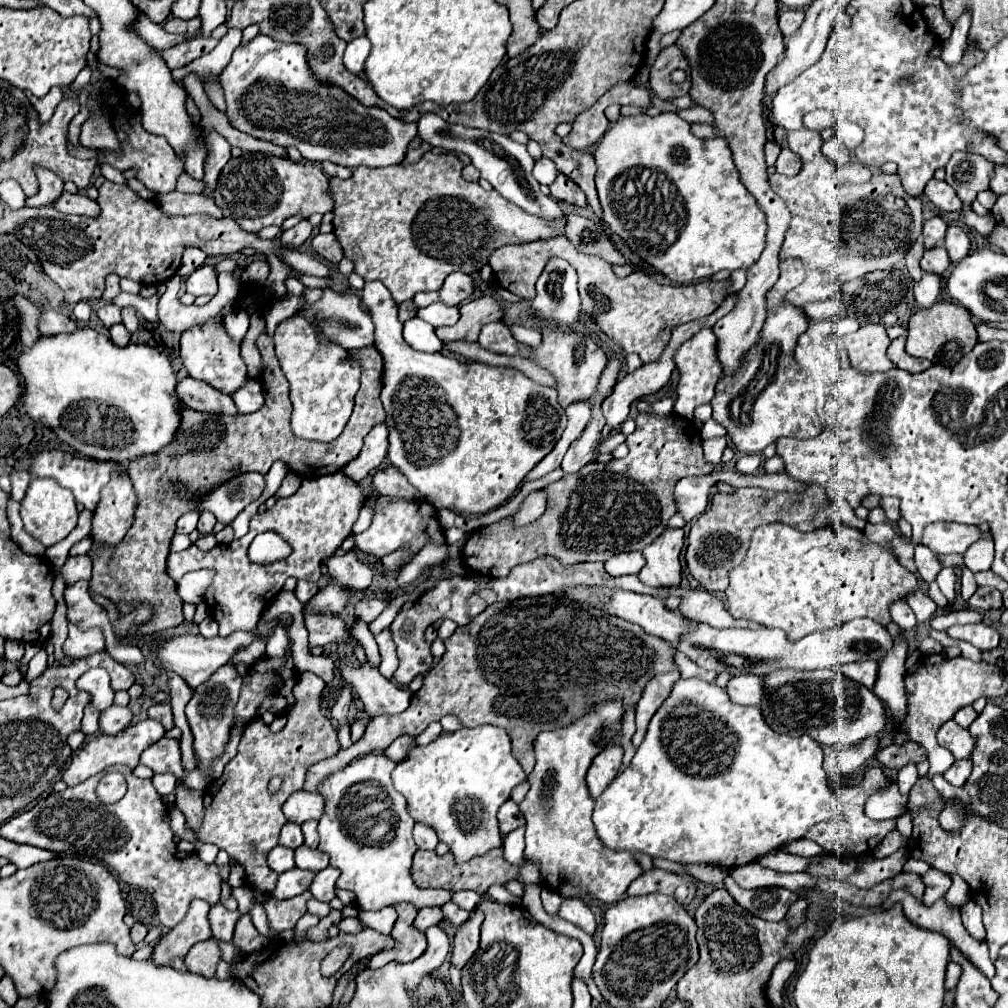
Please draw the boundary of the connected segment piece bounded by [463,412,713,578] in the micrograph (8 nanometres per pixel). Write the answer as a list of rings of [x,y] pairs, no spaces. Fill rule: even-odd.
[[[639,414],[637,416],[637,430],[627,436],[627,448],[629,454],[621,460],[611,460],[605,464],[605,468],[581,468],[575,474],[569,474],[557,482],[547,486],[549,504],[541,520],[523,526],[513,528],[509,520],[495,522],[491,526],[485,526],[471,534],[463,548],[463,564],[483,576],[503,578],[509,574],[509,570],[515,564],[531,562],[541,556],[553,556],[563,566],[571,566],[573,562],[605,562],[613,554],[619,552],[631,552],[631,550],[643,550],[649,546],[655,538],[659,538],[665,532],[667,520],[677,512],[673,488],[677,480],[683,476],[703,476],[713,472],[713,464],[703,460],[701,450],[701,436],[699,430],[685,418],[673,414],[667,414],[663,418],[653,414]]]

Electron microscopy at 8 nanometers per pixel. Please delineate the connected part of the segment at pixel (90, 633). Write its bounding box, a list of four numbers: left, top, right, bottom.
[63,624,105,658]

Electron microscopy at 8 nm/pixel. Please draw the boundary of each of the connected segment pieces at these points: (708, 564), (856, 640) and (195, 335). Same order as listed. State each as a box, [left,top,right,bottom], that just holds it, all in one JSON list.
[[687,486,827,592],[677,618,891,676],[181,306,247,394]]

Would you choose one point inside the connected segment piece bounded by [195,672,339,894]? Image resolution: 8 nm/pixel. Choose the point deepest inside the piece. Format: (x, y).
(241, 816)

